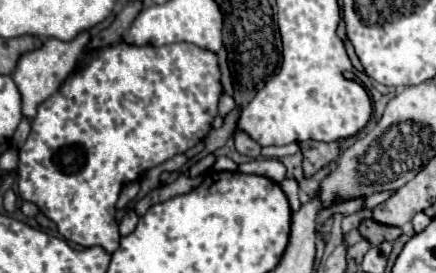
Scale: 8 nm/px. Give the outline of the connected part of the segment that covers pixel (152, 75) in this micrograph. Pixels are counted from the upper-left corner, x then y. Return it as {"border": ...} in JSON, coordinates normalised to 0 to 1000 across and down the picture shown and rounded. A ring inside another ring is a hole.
{"border":[[[282,154],[218,183],[181,227],[186,256],[158,278],[144,315],[112,352],[71,440],[71,484],[44,549],[44,711],[80,740],[89,769],[131,821],[135,857],[181,901],[236,901],[264,923],[273,901],[273,828],[264,813],[264,740],[278,689],[314,659],[333,623],[443,542],[484,476],[507,352],[507,264],[498,205],[447,161],[411,154],[369,176],[291,168]]]}

